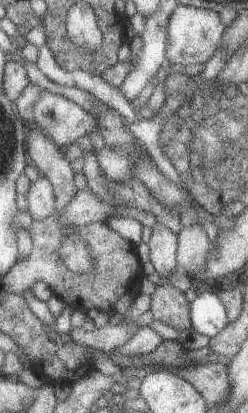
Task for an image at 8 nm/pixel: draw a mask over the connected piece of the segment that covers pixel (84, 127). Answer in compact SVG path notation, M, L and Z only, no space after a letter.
M40 92L32 108L31 125L44 132L56 146L65 149L77 138L96 130L96 118L67 98Z

